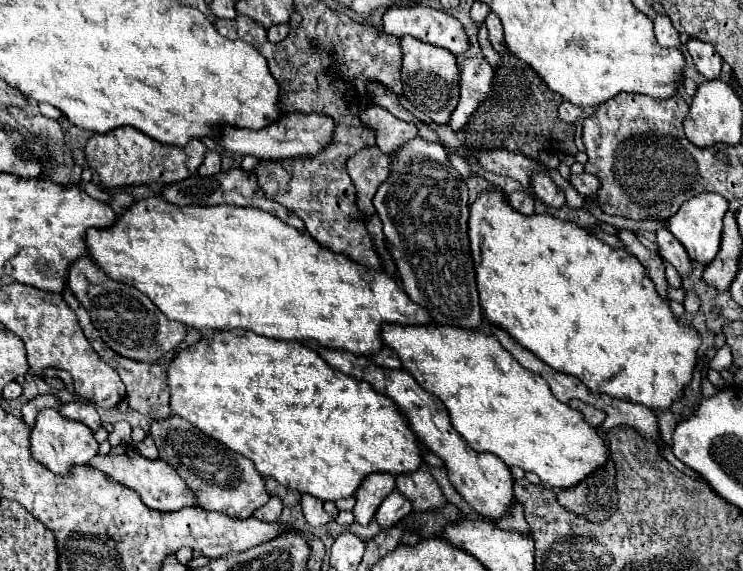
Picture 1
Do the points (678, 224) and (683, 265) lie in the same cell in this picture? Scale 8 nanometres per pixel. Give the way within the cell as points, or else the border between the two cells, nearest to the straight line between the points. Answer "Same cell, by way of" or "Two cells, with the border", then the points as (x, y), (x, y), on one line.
Two cells, with the border (666, 226), (676, 237), (676, 240), (686, 249), (687, 255), (693, 263)

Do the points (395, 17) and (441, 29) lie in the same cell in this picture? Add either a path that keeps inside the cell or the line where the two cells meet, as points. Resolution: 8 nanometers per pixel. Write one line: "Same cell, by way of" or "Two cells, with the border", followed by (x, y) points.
Same cell, by way of (422, 13), (434, 26)

